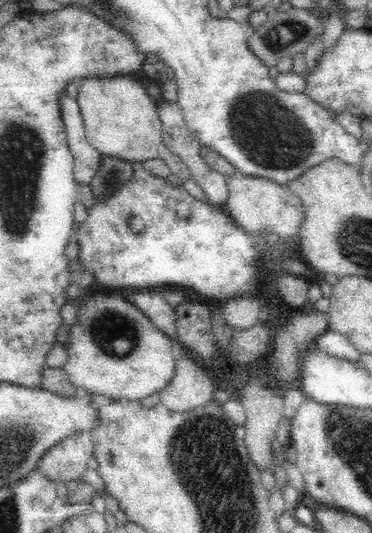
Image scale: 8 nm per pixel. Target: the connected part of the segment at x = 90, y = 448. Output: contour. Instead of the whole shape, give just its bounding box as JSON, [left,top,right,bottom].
[37,434,95,482]

